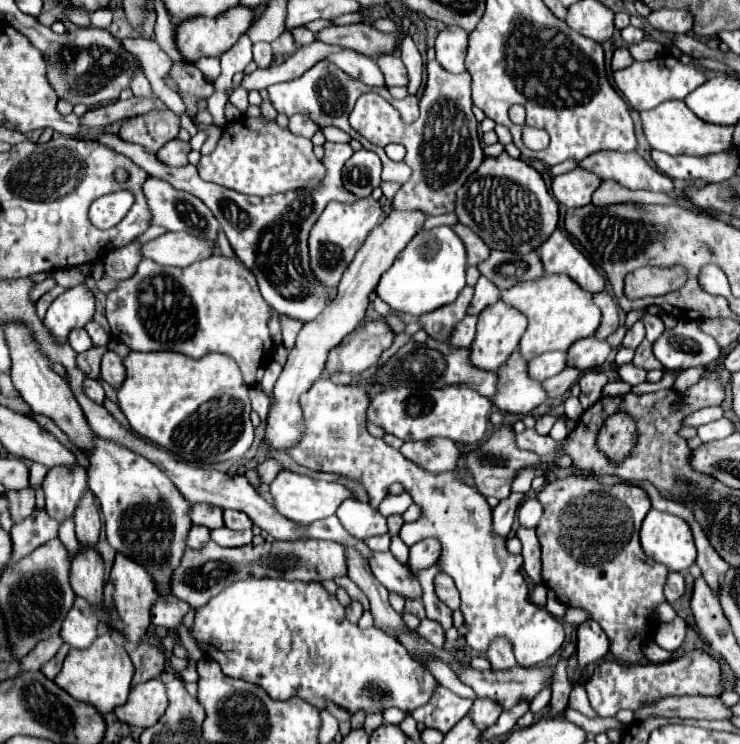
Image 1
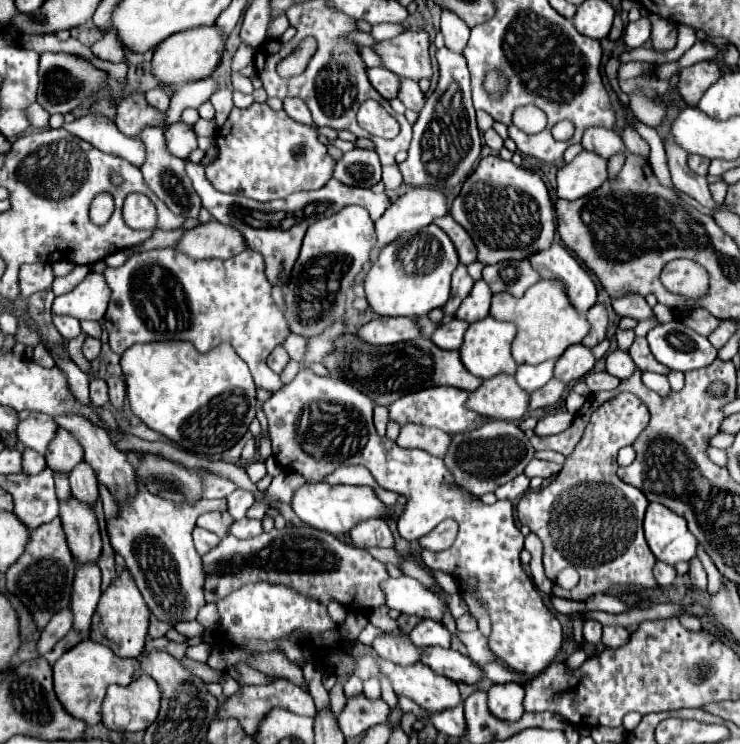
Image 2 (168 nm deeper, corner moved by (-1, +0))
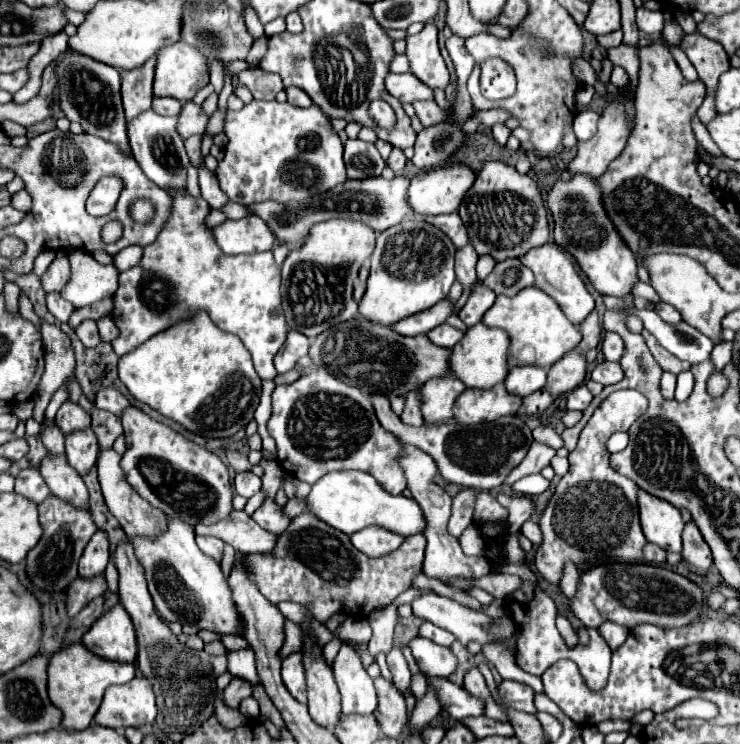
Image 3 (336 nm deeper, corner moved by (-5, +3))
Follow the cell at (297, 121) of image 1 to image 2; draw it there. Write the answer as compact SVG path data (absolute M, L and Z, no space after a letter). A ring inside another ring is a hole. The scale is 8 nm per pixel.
M286 99L284 101L284 111L298 123L304 123L304 125L312 125L312 115L306 107L304 101L300 99Z

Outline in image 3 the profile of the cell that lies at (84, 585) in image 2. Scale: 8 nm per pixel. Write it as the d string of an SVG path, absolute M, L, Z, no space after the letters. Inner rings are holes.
M96 532L88 546L84 548L82 556L80 556L80 564L78 564L78 572L82 578L92 578L100 572L106 570L106 564L110 562L110 542L108 536L104 536L104 532Z

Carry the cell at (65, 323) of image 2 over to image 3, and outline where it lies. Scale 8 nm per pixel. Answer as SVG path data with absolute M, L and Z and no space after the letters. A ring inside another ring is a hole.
M48 292L46 294L46 304L48 304L48 310L60 320L60 322L68 322L70 314L72 314L72 304L68 304L68 300L62 298L60 292Z

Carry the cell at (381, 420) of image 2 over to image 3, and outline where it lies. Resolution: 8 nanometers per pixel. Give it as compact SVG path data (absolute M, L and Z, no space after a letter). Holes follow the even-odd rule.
M370 396L378 422L384 430L392 432L406 444L412 444L426 454L430 454L438 466L438 472L454 484L476 488L476 490L494 490L498 488L512 468L520 464L532 444L532 430L518 416L502 416L496 422L460 426L460 424L428 424L424 428L412 428L404 424L390 408L388 396Z

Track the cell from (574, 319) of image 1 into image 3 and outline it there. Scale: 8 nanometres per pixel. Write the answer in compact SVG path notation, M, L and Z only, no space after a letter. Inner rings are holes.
M524 288L516 296L498 296L494 306L484 314L482 320L486 326L500 328L508 332L510 346L508 346L508 364L510 366L528 366L536 364L544 370L548 370L554 362L558 362L566 352L574 350L580 342L580 330L574 326L560 306L544 294L540 288Z

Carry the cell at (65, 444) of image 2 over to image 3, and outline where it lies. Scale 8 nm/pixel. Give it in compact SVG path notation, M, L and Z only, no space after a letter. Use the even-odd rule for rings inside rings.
M66 400L56 414L56 424L62 428L64 434L74 432L74 430L84 430L90 426L90 416L88 412L84 412L84 408L80 408L80 404L72 404L70 400Z

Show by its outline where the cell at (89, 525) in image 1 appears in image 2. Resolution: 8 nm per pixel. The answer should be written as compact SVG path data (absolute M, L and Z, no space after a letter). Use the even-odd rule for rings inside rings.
M88 463L76 465L76 469L70 473L70 487L72 487L72 497L78 499L80 503L86 503L90 509L94 509L94 503L98 501L98 481Z

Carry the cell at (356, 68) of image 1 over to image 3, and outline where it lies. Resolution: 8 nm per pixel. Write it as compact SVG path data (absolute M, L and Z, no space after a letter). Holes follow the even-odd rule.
M388 74L386 76L386 90L396 96L402 104L416 102L416 100L434 100L434 90L428 88L422 80L414 74Z

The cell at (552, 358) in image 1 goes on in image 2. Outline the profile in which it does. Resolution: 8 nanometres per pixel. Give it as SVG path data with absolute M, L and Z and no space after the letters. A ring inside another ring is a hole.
M548 359L548 361L538 363L538 365L528 365L528 363L518 365L516 381L522 389L532 393L538 387L544 387L554 377L554 365L556 365L556 359Z

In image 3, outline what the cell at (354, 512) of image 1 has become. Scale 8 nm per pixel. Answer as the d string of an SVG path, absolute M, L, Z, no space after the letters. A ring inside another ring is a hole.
M374 526L352 534L350 540L360 552L364 552L370 558L386 556L386 554L394 552L404 542L402 536L398 536L394 532L386 532L384 528L374 528Z

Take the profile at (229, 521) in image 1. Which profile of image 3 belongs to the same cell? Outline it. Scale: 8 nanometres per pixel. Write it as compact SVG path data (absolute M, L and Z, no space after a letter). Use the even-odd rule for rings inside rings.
M252 472L236 474L234 488L236 488L236 494L240 494L244 498L250 498L250 496L254 496L260 490L260 478L254 476Z

